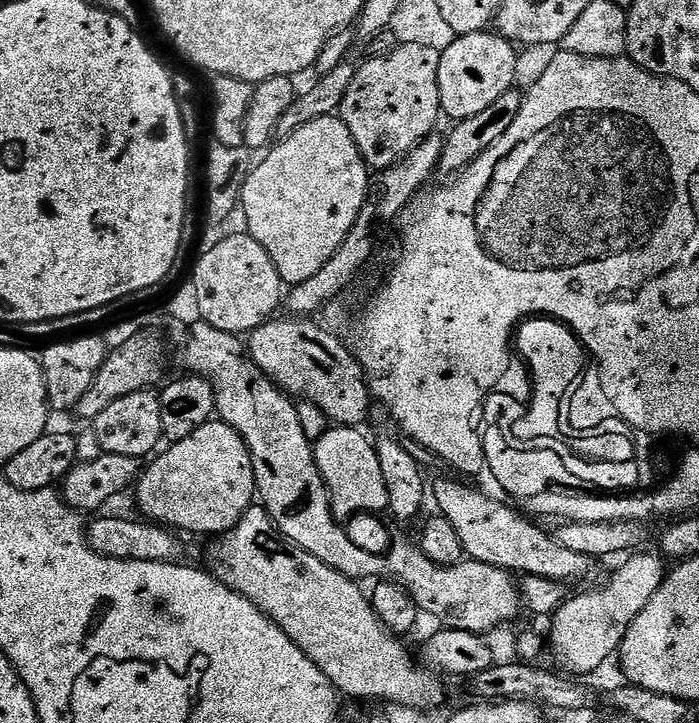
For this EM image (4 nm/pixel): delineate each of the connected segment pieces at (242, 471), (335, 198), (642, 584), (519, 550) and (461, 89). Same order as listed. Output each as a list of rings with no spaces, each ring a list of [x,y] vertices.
[[[206,423],[198,430],[194,430],[190,438],[177,440],[168,446],[168,449],[166,448],[151,461],[153,464],[149,468],[147,465],[141,471],[140,479],[134,485],[136,504],[140,507],[141,512],[139,515],[145,521],[156,526],[167,526],[180,534],[193,532],[196,536],[219,538],[240,521],[248,508],[253,507],[257,495],[252,455],[246,442],[229,424]]]
[[[339,115],[306,122],[306,126],[279,141],[268,154],[261,164],[259,161],[248,173],[240,192],[239,203],[247,224],[247,235],[256,239],[262,250],[270,254],[285,285],[305,284],[334,258],[338,246],[342,246],[346,234],[350,234],[368,196],[370,169]]]
[[[632,554],[627,557],[628,560],[624,565],[621,566],[620,569],[617,570],[616,573],[613,574],[612,577],[609,578],[608,581],[605,582],[601,588],[592,588],[589,592],[582,592],[578,596],[569,595],[567,599],[565,599],[564,603],[560,605],[559,610],[556,611],[555,616],[551,617],[550,624],[552,624],[552,644],[550,640],[550,652],[552,648],[552,652],[557,656],[558,659],[561,660],[562,663],[565,664],[566,667],[569,668],[572,672],[577,672],[580,676],[588,676],[591,672],[596,672],[600,667],[603,666],[604,663],[607,662],[608,659],[615,657],[620,650],[620,644],[624,640],[624,629],[628,627],[629,624],[634,622],[634,618],[638,618],[638,614],[642,614],[642,610],[646,610],[646,606],[650,602],[650,598],[660,589],[662,586],[662,582],[664,581],[666,575],[666,567],[664,568],[665,561],[661,559],[659,555],[654,554],[654,556],[636,556],[640,554]]]
[[[440,480],[436,484],[436,504],[440,507],[439,515],[449,520],[451,526],[457,531],[461,539],[463,555],[469,560],[477,560],[483,564],[489,564],[494,568],[504,568],[505,571],[524,576],[541,576],[546,580],[580,580],[591,570],[593,561],[582,554],[574,554],[572,550],[566,550],[551,535],[548,536],[540,528],[531,524],[533,521],[527,515],[519,516],[515,507],[507,508],[503,499],[495,500],[476,488],[467,488],[464,484],[458,484],[454,480]]]
[[[495,31],[475,32],[469,36],[457,36],[446,51],[440,53],[438,66],[438,90],[440,91],[440,110],[449,121],[459,122],[466,118],[474,118],[474,114],[482,114],[486,106],[498,102],[502,94],[513,91],[516,80],[516,52],[512,41],[504,39]]]

